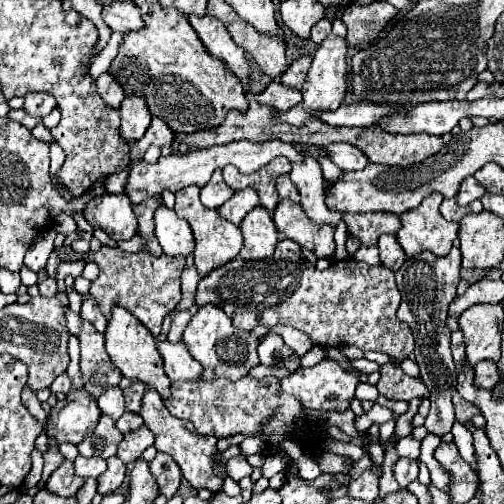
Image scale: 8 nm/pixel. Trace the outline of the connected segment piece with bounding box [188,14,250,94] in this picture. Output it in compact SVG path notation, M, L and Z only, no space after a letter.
M188 16L190 26L196 30L206 52L226 64L226 68L240 78L244 94L250 94L250 64L246 58L246 50L238 46L226 26L212 16Z

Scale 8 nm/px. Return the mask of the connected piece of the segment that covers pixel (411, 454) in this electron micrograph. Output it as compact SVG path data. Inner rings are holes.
M411 436L401 438L396 444L399 457L417 459L420 454L421 442Z

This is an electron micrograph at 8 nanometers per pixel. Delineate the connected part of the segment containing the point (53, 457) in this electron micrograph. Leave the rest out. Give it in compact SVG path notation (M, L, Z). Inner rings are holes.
M48 436L48 450L44 454L44 472L42 472L42 480L40 480L40 488L44 488L44 482L48 480L48 476L64 462L64 456L58 450L58 442L54 438Z

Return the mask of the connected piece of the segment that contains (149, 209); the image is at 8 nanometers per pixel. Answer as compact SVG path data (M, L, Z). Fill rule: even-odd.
M156 196L156 198L150 198L148 202L142 202L140 206L132 206L134 208L134 214L138 218L138 234L140 236L152 236L152 214L156 210L156 206L162 204L162 198Z

